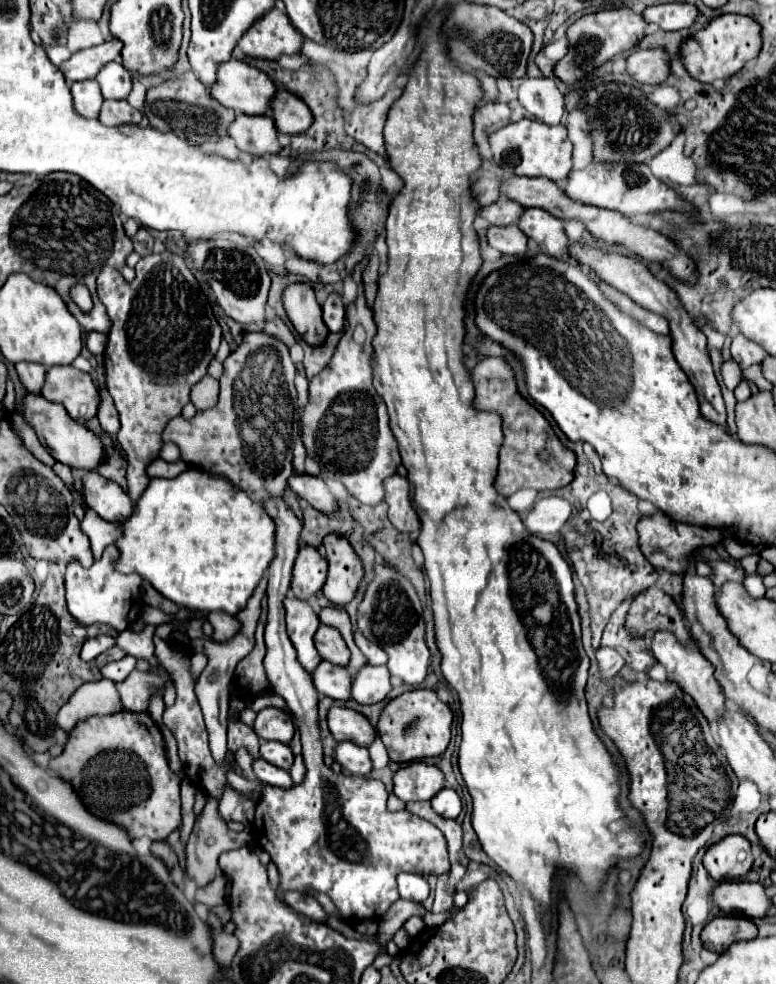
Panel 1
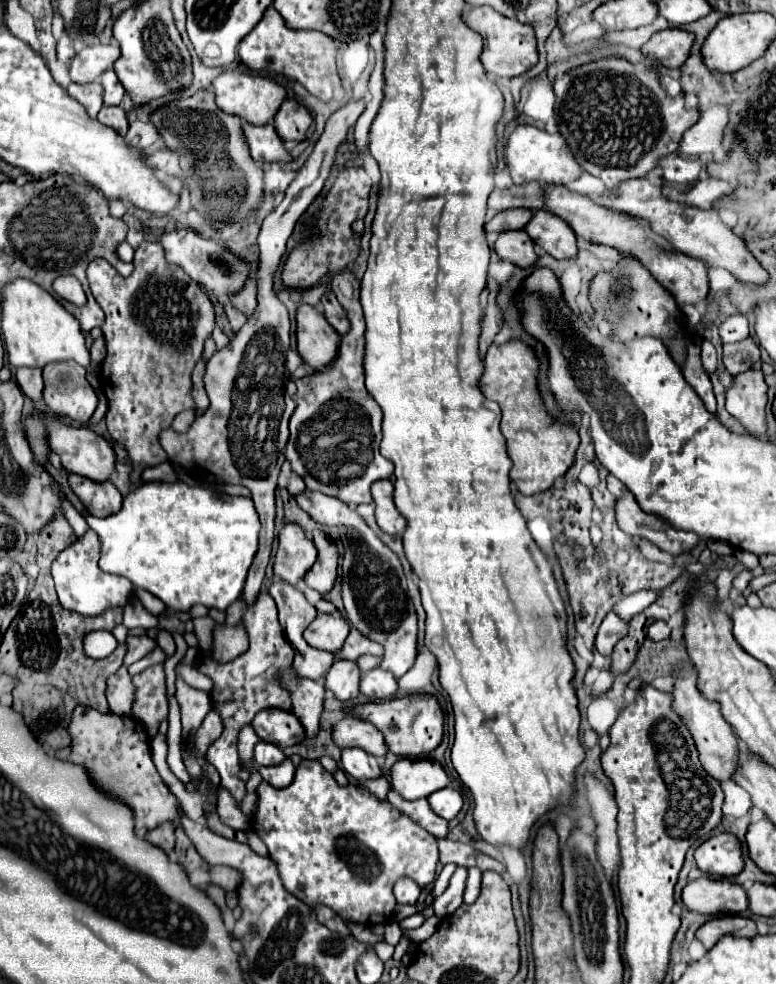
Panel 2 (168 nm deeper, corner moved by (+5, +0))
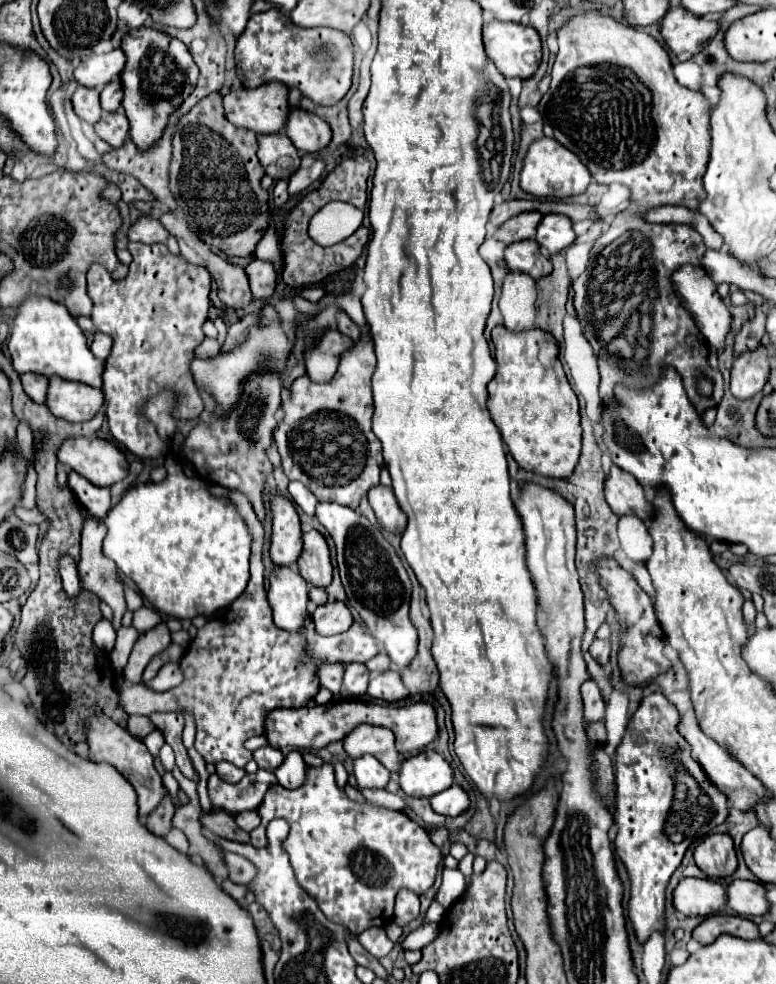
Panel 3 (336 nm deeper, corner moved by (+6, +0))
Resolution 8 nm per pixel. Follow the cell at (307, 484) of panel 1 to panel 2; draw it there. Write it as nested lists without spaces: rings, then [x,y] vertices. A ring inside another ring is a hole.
[[[305,490],[295,496],[295,500],[313,520],[339,528],[339,536],[345,546],[341,586],[347,620],[363,636],[383,646],[385,654],[381,668],[389,670],[395,678],[401,678],[417,658],[417,612],[413,608],[411,596],[407,594],[407,580],[399,558],[377,538],[363,518],[359,518],[359,514],[339,498]]]

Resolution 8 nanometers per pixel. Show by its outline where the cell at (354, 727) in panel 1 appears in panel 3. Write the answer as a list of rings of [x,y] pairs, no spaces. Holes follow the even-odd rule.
[[[370,724],[356,726],[344,738],[344,750],[350,758],[360,758],[362,754],[372,754],[378,762],[382,762],[390,772],[400,770],[400,754],[394,746],[394,734],[390,730]]]

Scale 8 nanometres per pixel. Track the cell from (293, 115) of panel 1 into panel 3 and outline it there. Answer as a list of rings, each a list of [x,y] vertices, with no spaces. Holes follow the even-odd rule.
[[[296,108],[288,116],[286,136],[300,152],[318,152],[330,144],[332,130],[330,124],[320,116]]]

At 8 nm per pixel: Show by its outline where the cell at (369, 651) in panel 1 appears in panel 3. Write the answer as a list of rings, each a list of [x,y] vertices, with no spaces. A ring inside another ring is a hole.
[[[230,492],[230,500],[248,524],[252,536],[250,582],[246,590],[232,602],[224,618],[216,618],[198,630],[198,636],[190,642],[182,658],[182,684],[166,692],[152,692],[144,684],[124,682],[120,702],[128,714],[142,716],[150,716],[152,712],[190,712],[198,730],[194,748],[200,756],[210,764],[228,760],[234,766],[244,768],[252,760],[252,752],[244,748],[244,742],[250,736],[264,734],[266,714],[276,708],[304,706],[314,694],[318,694],[320,682],[314,674],[314,662],[368,662],[378,650],[374,638],[358,622],[354,622],[344,634],[336,636],[320,636],[314,628],[312,616],[298,632],[280,630],[272,622],[262,574],[262,524],[244,494]]]

